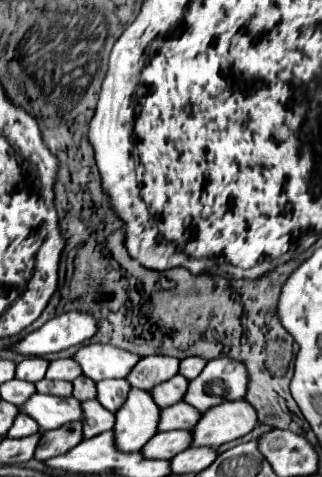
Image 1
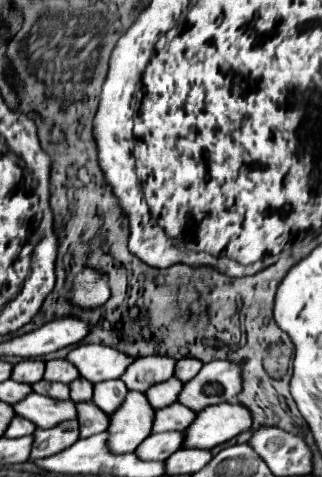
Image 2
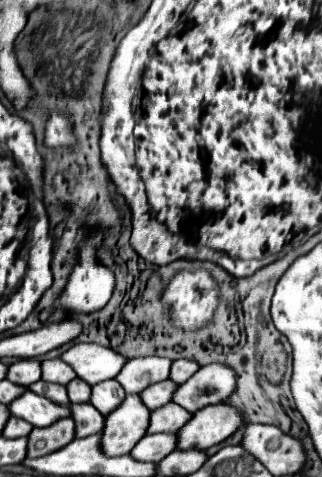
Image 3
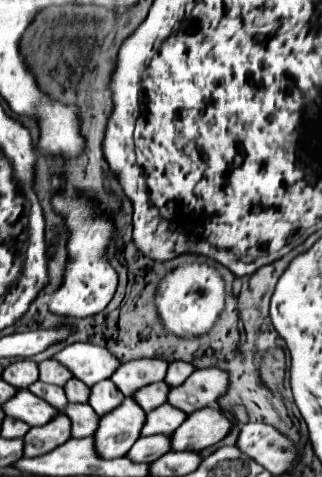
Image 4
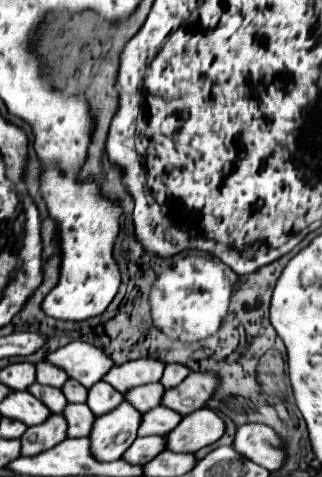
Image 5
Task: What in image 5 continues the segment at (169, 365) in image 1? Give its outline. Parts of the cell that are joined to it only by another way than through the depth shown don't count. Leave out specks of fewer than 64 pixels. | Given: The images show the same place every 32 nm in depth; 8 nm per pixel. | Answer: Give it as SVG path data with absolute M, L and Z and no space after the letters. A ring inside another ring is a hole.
M152 358L132 360L132 362L126 362L126 364L112 368L110 374L104 380L110 382L116 390L120 390L124 394L124 392L128 392L136 386L160 382L164 368L166 368L166 364L160 362L160 360L152 360Z

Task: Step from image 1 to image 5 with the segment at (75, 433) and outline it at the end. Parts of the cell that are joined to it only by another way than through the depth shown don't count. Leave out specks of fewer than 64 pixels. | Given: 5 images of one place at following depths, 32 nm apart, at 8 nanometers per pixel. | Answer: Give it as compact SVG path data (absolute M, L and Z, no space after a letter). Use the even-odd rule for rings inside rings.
M52 414L44 424L40 426L30 426L22 440L22 456L36 456L40 452L46 452L66 440L66 430L68 422L64 420L62 414Z

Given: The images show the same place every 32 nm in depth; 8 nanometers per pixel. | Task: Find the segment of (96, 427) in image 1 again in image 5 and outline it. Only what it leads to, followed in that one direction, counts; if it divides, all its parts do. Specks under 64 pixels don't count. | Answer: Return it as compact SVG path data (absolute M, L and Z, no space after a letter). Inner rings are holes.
M68 404L64 408L64 416L68 420L70 438L82 438L82 436L88 436L88 432L92 432L92 424L96 416L86 404Z

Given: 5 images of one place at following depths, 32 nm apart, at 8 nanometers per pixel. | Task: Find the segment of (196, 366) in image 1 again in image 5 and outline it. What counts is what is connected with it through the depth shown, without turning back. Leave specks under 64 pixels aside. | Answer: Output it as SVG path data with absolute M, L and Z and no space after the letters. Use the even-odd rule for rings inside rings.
M168 364L160 382L162 382L166 388L174 388L174 386L178 386L190 372L192 372L192 370L190 370L188 366L184 366L184 364Z

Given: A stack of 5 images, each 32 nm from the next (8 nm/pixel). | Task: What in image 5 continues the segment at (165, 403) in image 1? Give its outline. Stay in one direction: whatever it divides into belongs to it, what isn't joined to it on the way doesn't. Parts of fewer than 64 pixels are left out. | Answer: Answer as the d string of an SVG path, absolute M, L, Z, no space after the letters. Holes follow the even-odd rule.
M146 384L146 386L138 386L138 388L130 390L128 394L124 394L124 398L144 414L144 412L160 406L164 392L166 392L166 388L162 384Z

